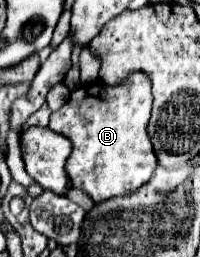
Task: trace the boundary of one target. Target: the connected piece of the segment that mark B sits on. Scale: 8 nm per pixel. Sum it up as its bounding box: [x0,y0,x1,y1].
[50,73,158,203]

